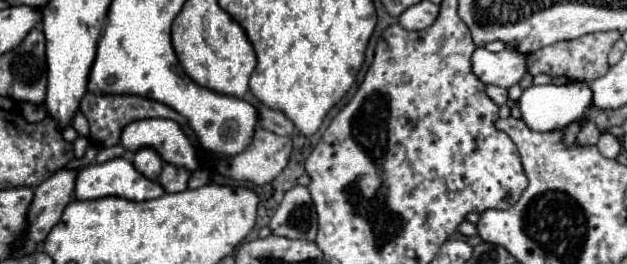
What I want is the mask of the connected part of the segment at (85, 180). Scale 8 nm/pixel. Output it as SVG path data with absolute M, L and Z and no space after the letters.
M114 158L104 164L86 166L76 176L76 198L78 200L96 200L102 196L120 196L128 200L152 200L152 198L160 198L162 194L164 194L162 184L154 180L146 180L126 158Z

